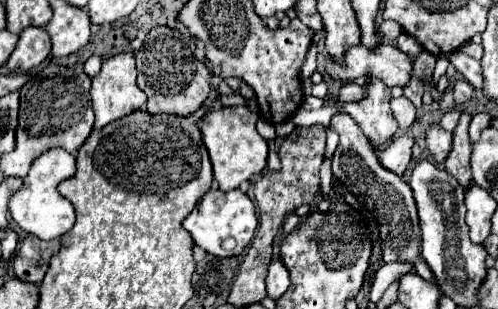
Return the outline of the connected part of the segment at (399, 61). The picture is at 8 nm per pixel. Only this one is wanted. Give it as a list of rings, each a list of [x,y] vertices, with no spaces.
[[[384,43],[378,51],[366,51],[358,45],[346,51],[346,65],[338,65],[330,59],[326,65],[330,77],[342,79],[360,79],[366,73],[384,79],[388,87],[406,87],[412,81],[412,57],[402,53],[394,43]]]

